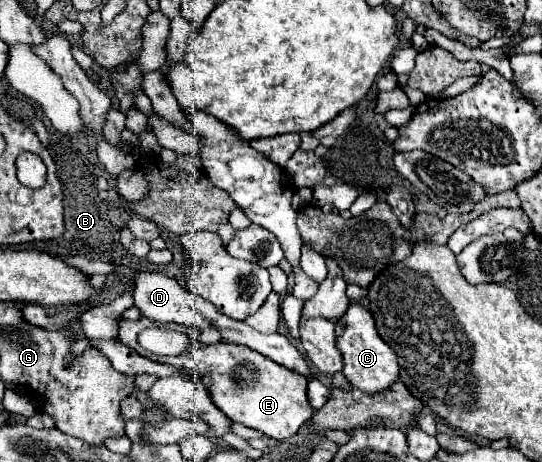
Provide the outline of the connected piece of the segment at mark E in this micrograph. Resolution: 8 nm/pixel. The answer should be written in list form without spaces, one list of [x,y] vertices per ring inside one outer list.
[[[121,319],[119,325],[119,341],[131,349],[135,349],[139,355],[159,361],[159,363],[171,363],[177,367],[185,367],[191,371],[191,375],[207,387],[207,391],[213,397],[213,403],[231,419],[237,423],[243,423],[245,427],[257,429],[267,437],[273,439],[289,439],[293,437],[299,427],[311,421],[315,409],[309,403],[307,397],[307,385],[309,379],[301,373],[289,371],[287,367],[281,367],[279,363],[273,363],[265,355],[245,347],[245,345],[229,345],[229,343],[215,343],[215,345],[205,345],[197,337],[201,331],[197,327],[187,327],[187,325],[177,325],[177,323],[163,323],[165,329],[175,329],[179,333],[185,333],[191,339],[191,345],[177,357],[161,357],[153,355],[147,349],[143,349],[137,341],[137,335],[147,329],[147,327],[157,327],[157,323],[149,319],[139,319],[139,321],[125,321]]]

